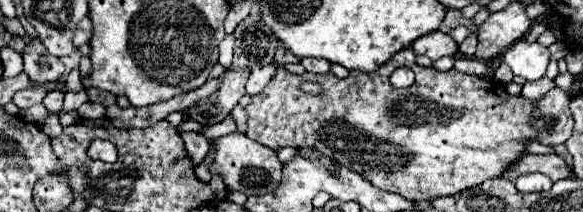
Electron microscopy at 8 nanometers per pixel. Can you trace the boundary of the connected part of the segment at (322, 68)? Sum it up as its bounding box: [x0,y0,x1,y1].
[301,57,329,73]

